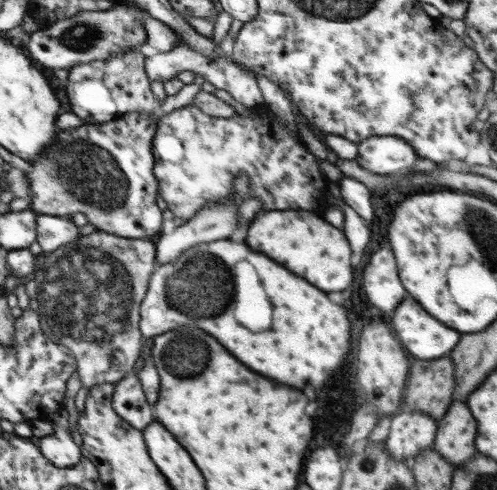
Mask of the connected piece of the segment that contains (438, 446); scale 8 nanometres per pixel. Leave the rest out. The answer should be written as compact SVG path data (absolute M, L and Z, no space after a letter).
M453 401L448 414L439 422L437 438L432 448L452 464L464 463L476 454L476 420L464 402Z

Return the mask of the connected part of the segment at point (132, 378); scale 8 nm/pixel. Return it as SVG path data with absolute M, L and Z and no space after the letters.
M135 373L126 376L122 384L116 385L116 391L113 394L113 408L118 416L129 421L137 429L143 430L155 419L154 409L145 396L140 378Z

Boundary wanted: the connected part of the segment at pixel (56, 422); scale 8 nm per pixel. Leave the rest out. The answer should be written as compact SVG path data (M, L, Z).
M62 409L59 416L47 421L50 424L50 434L35 440L41 448L42 454L58 468L70 468L80 462L82 455L80 447L72 441L68 428L68 411Z

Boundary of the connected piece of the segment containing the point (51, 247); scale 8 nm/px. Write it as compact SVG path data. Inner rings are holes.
M45 214L36 217L37 241L45 253L58 250L61 246L78 239L78 234L81 234L75 224L62 218L66 217Z

